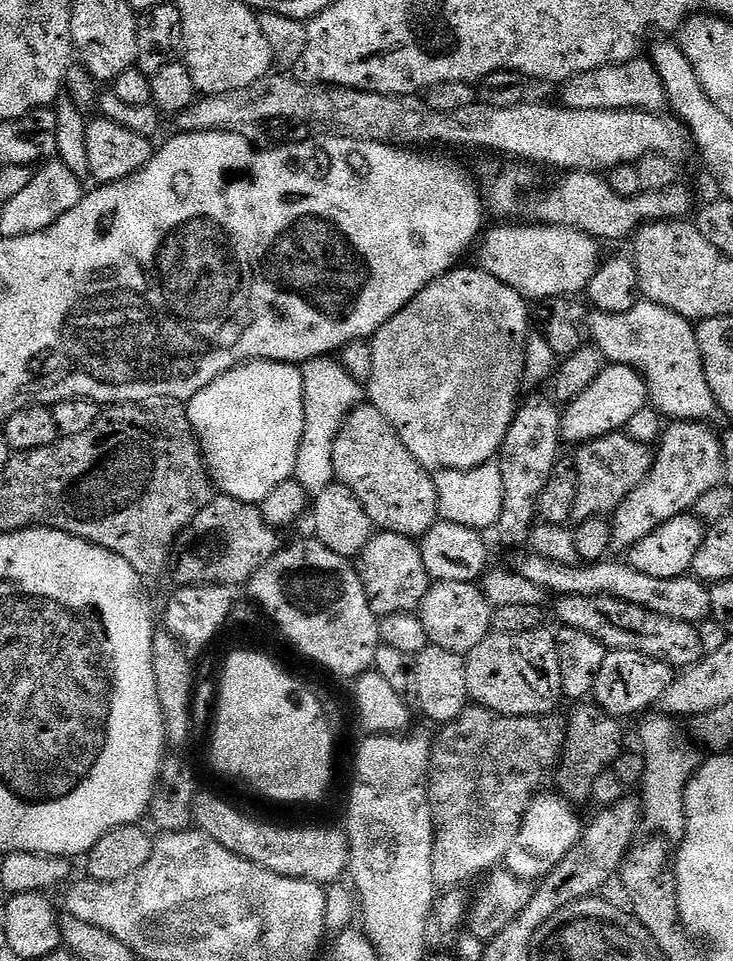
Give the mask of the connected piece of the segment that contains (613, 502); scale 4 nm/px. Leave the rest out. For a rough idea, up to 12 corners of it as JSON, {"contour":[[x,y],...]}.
{"contour":[[623,434],[575,449],[572,520],[611,517],[654,452]]}

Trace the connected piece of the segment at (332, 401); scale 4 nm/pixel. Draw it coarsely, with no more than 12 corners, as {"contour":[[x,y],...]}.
{"contour":[[339,361],[301,365],[303,438],[293,477],[315,496],[364,388]]}

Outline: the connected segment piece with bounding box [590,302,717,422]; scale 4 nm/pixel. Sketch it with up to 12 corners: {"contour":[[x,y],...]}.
{"contour":[[638,302],[593,311],[605,361],[672,422],[717,411],[693,321]]}

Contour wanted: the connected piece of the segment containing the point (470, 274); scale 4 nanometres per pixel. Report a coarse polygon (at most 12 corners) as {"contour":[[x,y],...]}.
{"contour":[[478,266],[371,337],[367,399],[429,470],[497,459],[530,304]]}

